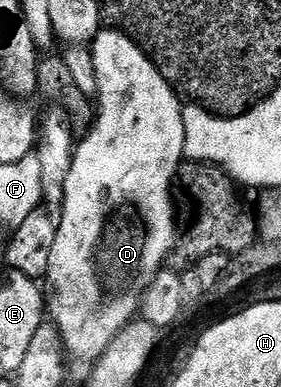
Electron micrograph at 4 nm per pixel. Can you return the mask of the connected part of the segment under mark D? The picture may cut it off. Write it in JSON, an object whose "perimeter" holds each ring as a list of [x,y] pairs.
{"perimeter":[[[110,27],[104,28],[95,34],[93,44],[90,46],[93,57],[93,65],[96,67],[97,79],[97,116],[94,118],[93,127],[86,130],[87,137],[81,140],[75,147],[75,158],[71,160],[69,167],[69,179],[65,179],[65,187],[63,188],[63,199],[60,212],[57,217],[59,230],[55,236],[53,243],[53,255],[49,259],[49,267],[45,274],[45,305],[49,310],[49,317],[60,333],[60,339],[63,341],[63,347],[66,356],[75,365],[84,365],[90,367],[99,360],[100,355],[106,351],[112,339],[123,330],[124,327],[130,325],[137,313],[137,297],[131,292],[135,289],[135,284],[148,275],[154,275],[164,268],[165,262],[170,258],[177,240],[177,232],[175,233],[175,205],[171,202],[171,181],[176,180],[180,162],[184,160],[185,154],[185,133],[183,123],[183,109],[181,108],[180,98],[167,80],[159,74],[159,68],[155,66],[147,54],[130,41],[124,33],[120,33]]]}

